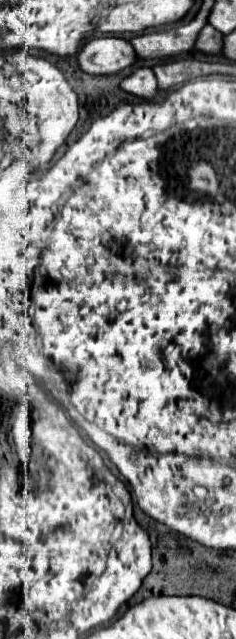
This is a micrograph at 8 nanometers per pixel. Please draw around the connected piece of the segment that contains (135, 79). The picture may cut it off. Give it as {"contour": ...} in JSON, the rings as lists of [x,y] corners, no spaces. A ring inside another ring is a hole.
{"contour":[[[142,66],[142,68],[132,68],[132,72],[120,82],[120,88],[140,98],[152,98],[158,90],[158,84],[152,70]]]}

